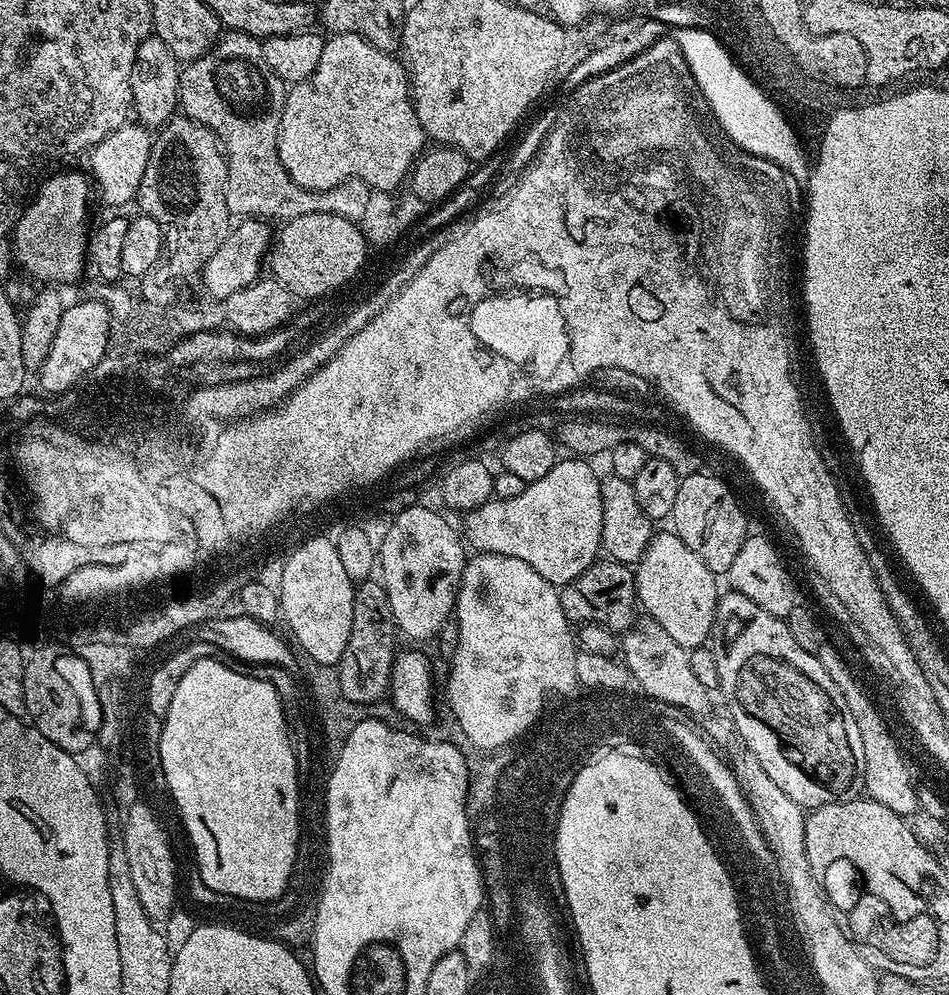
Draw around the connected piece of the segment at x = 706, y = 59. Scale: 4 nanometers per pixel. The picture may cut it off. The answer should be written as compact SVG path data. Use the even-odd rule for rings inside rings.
M707 27L676 28L674 39L682 50L706 102L718 118L726 134L739 148L773 160L786 169L792 177L807 181L809 173L804 161L804 149L794 134L788 119L780 113L777 101L772 100L732 61L732 56L720 45L720 40Z

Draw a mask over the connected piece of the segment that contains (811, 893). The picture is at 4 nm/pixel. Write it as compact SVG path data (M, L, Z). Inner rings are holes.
M751 758L745 760L740 770L738 768L740 790L744 793L747 811L755 817L756 824L764 836L765 844L772 855L772 863L781 874L783 889L792 896L793 926L797 934L802 936L810 962L814 962L811 975L822 978L822 970L830 970L838 972L838 976L844 976L846 960L868 962L868 957L856 956L856 952L852 952L851 943L845 942L844 936L836 932L836 924L832 924L832 916L828 916L824 900L816 896L816 888L812 888L812 880L808 880L808 871L812 867L805 852L805 809L801 808L798 802L794 802L790 794L782 794L782 786L777 786L774 778L770 778L770 774L766 774L766 770L762 770L760 764Z

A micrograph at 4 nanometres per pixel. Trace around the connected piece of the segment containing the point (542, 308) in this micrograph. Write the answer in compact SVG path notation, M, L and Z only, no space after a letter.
M512 290L507 294L487 295L474 306L470 323L477 341L496 355L493 357L509 365L525 364L532 372L552 372L565 363L568 355L566 318L556 299L547 294Z

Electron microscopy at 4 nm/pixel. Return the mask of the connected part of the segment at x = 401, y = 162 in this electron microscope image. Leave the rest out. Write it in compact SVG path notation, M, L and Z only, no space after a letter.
M332 34L324 41L322 58L318 61L314 74L302 82L291 85L287 89L284 98L284 109L282 110L282 122L280 123L280 141L278 142L278 152L282 158L282 169L288 172L294 182L305 188L307 192L321 192L336 188L343 180L364 180L373 190L380 194L392 194L400 183L405 183L406 177L411 173L418 157L425 151L426 137L424 128L418 120L416 107L412 105L412 89L410 87L410 72L403 63L396 61L397 57L390 52L383 52L370 43L366 38L355 36L354 34Z

